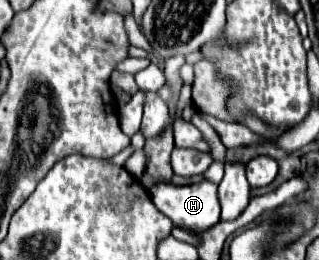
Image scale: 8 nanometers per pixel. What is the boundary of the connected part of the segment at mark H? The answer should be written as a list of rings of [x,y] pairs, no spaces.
[[[202,179],[194,185],[172,185],[160,183],[150,189],[150,199],[160,213],[168,215],[176,227],[188,227],[192,231],[206,231],[208,227],[220,221],[220,203],[218,203],[218,185]]]

